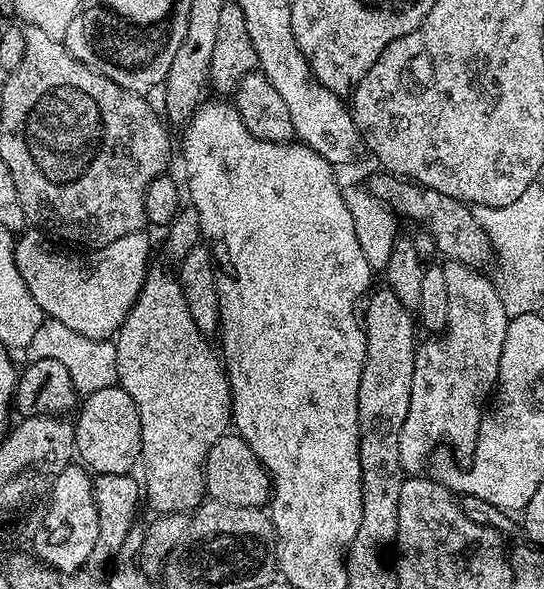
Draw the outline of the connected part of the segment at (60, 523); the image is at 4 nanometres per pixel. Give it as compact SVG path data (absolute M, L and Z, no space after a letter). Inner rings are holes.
M80 465L67 467L51 480L52 491L50 487L50 498L42 515L42 537L35 540L34 554L59 571L79 572L88 562L94 541L98 541L98 509L94 505L92 481L93 476Z

